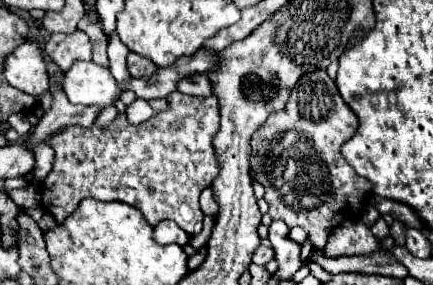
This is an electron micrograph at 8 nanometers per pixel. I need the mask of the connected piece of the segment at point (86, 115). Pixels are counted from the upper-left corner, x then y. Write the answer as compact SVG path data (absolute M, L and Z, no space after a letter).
M63 90L51 92L51 106L49 106L49 110L45 110L45 116L35 126L35 132L29 136L27 148L31 148L31 144L43 142L47 136L53 136L63 126L75 124L75 126L89 128L95 122L97 114L99 114L99 108L79 108L79 106L73 106L67 100Z

